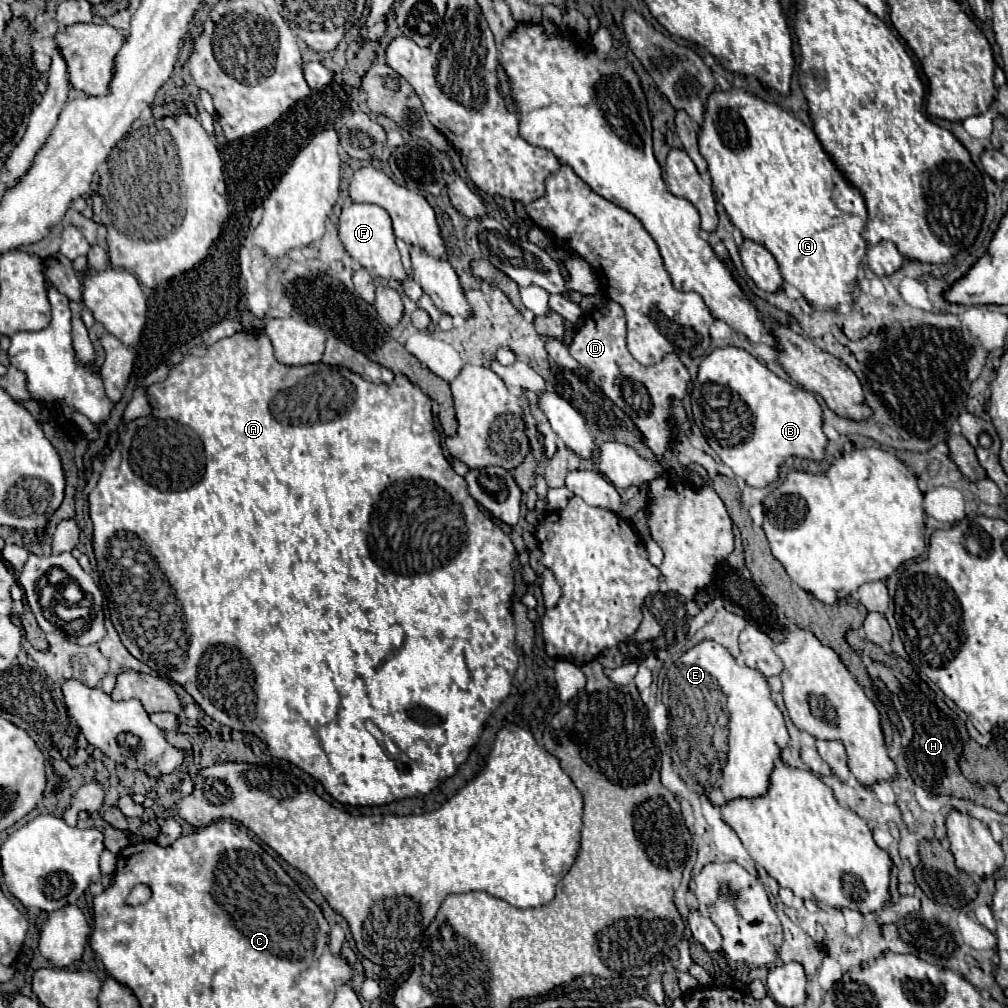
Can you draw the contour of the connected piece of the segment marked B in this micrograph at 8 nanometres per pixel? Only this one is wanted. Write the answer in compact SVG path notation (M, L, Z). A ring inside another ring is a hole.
M715 348L701 360L697 380L691 386L691 408L693 420L705 436L707 444L733 470L735 476L743 478L753 488L763 488L775 482L781 464L789 456L823 460L827 436L821 430L821 406L817 404L815 394L779 378L743 348Z

